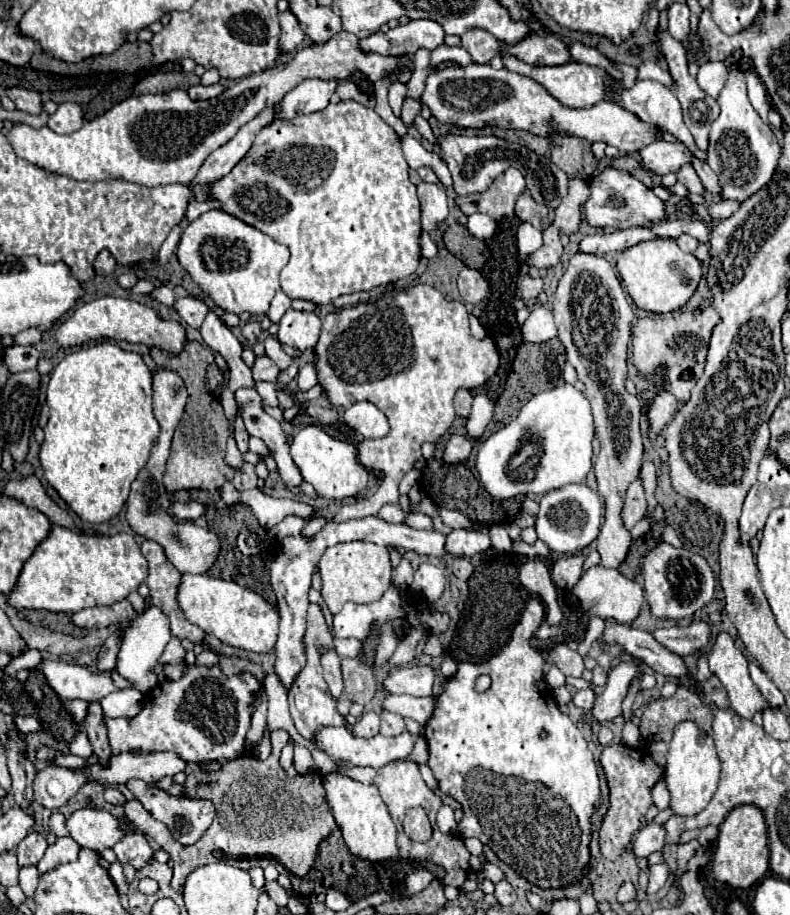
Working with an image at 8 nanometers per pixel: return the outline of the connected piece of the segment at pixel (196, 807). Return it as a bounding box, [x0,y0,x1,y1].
[127,779,215,845]

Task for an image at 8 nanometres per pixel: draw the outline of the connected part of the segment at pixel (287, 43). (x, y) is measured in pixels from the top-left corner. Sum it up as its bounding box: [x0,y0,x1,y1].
[279,11,303,53]

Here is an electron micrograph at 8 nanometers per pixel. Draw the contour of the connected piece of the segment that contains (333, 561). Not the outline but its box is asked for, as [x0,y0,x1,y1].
[319,541,393,615]

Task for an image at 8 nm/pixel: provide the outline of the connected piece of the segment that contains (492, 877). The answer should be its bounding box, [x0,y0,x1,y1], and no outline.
[479,855,503,883]

